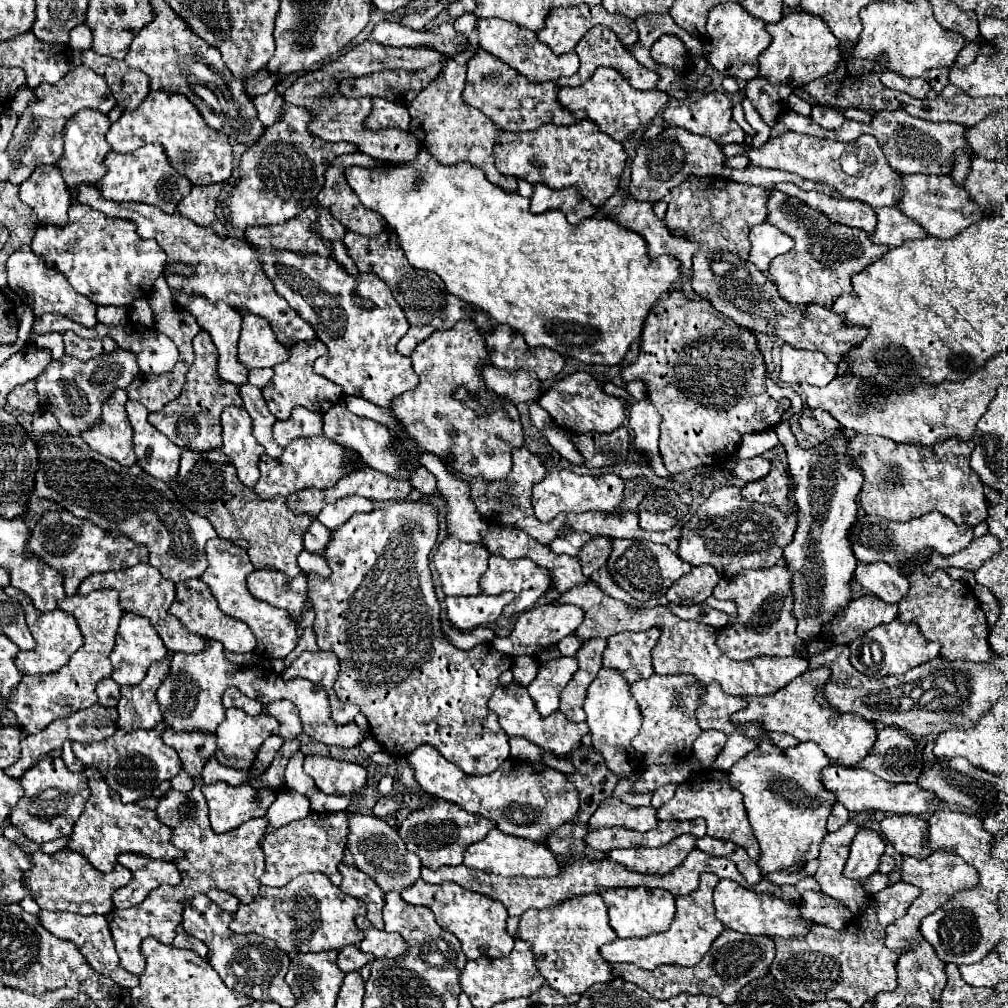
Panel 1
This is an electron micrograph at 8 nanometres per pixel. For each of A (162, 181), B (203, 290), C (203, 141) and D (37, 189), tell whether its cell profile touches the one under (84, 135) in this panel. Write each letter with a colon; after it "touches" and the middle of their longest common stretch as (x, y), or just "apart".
A: touches (104, 167)
B: touches (81, 185)
C: touches (105, 137)
D: touches (61, 175)

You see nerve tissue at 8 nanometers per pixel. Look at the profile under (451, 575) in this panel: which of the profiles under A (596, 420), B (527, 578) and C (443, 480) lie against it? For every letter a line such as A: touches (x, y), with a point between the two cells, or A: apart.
A: apart
B: touches (483, 573)
C: touches (464, 541)

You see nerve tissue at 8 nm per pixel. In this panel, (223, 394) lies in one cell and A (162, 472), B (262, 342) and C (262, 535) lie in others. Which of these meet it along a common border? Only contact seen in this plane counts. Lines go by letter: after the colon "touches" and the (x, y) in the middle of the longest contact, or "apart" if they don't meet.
A: touches (161, 433)
B: apart
C: touches (200, 450)

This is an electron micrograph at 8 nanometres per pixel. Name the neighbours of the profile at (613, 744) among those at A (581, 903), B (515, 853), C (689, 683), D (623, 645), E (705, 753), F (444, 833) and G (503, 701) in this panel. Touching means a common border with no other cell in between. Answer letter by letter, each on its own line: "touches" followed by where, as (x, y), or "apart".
A: apart
B: apart
C: touches (640, 726)
D: touches (617, 670)
E: apart
F: apart
G: touches (588, 726)

